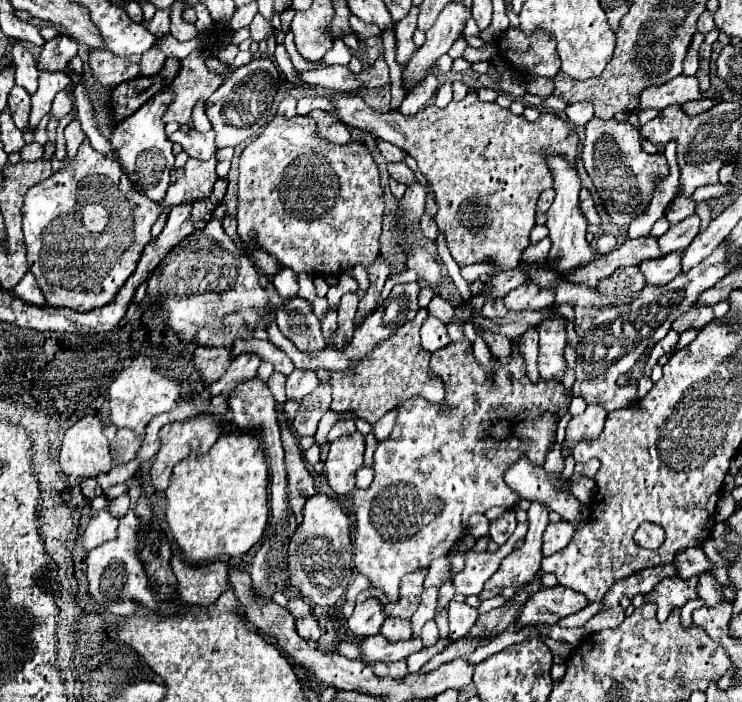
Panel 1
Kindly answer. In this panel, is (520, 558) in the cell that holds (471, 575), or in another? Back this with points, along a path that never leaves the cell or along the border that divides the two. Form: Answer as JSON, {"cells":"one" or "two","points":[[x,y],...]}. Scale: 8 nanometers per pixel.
{"cells":"two","points":[[484,589],[484,584],[493,576],[493,573],[497,572],[501,561],[508,557],[509,553],[512,553],[515,548]]}

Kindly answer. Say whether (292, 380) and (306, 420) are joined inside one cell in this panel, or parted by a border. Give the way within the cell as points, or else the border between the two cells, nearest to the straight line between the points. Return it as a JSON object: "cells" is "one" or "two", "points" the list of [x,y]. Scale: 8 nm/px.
{"cells":"two","points":[[300,402],[303,400],[303,397],[309,396],[309,393],[312,393],[317,388],[317,385],[320,385],[320,379],[317,377],[316,370]]}

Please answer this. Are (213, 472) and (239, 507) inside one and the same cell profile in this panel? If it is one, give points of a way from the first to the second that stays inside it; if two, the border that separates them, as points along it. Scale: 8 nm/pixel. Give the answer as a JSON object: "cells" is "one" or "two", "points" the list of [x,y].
{"cells":"one","points":[[238,499]]}

